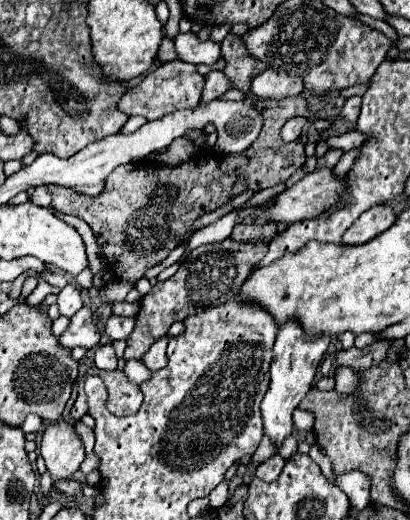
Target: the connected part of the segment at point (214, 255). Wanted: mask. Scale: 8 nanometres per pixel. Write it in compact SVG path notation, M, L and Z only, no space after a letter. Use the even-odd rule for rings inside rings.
M228 237L224 241L194 249L186 259L180 261L178 271L170 279L156 283L152 291L142 299L140 313L136 315L136 327L126 339L128 347L124 351L124 359L142 359L152 343L168 333L174 321L184 321L186 315L194 315L198 311L204 311L206 307L218 307L232 299L240 291L250 271L256 267L256 263L262 261L266 251L268 241L264 237L256 241L234 241Z

